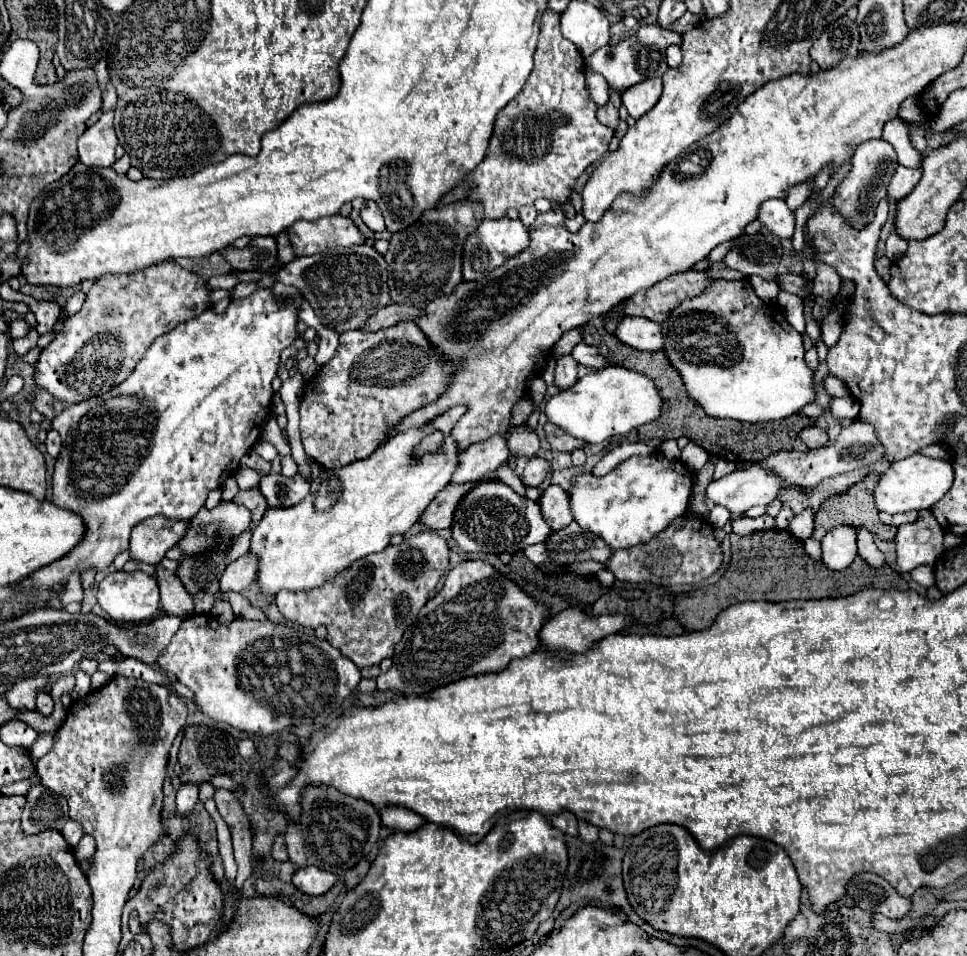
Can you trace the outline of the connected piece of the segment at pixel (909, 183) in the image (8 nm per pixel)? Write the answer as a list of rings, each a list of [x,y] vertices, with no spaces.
[[[897,166],[895,174],[891,176],[889,184],[887,184],[887,198],[891,202],[895,200],[903,200],[905,196],[909,196],[909,192],[913,192],[913,188],[917,186],[921,178],[921,170],[913,170],[913,168],[905,168],[905,166]]]

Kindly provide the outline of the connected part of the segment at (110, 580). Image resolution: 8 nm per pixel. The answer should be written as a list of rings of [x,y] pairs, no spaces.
[[[141,570],[111,572],[101,580],[97,600],[115,624],[141,624],[145,620],[151,620],[151,616],[159,608],[159,586],[153,576],[147,576]]]

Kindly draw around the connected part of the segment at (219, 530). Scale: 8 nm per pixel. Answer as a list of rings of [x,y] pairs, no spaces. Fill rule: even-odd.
[[[221,500],[213,510],[203,506],[201,512],[187,522],[189,528],[177,542],[177,548],[183,556],[197,556],[217,548],[221,542],[229,546],[235,544],[235,540],[249,530],[251,512],[245,506]]]

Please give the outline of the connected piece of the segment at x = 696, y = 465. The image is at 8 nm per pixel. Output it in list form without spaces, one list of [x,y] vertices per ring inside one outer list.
[[[689,442],[689,444],[681,450],[681,460],[683,460],[683,464],[685,464],[691,472],[699,472],[699,470],[703,468],[703,464],[707,462],[707,452],[705,452],[701,446]]]

